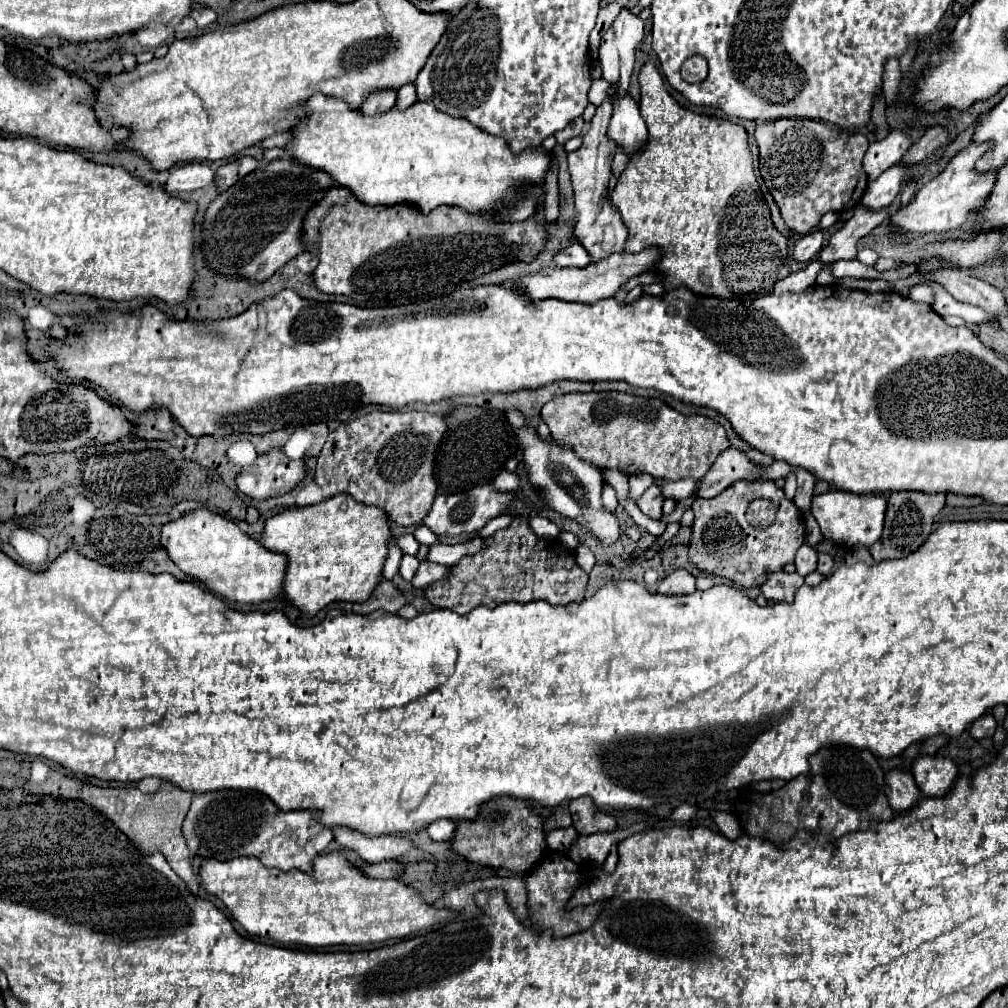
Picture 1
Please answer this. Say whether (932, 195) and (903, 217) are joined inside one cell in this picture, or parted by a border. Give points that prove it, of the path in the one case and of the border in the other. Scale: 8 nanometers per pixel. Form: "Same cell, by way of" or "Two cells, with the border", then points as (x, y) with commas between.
Same cell, by way of (925, 215)

